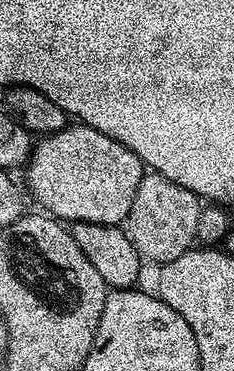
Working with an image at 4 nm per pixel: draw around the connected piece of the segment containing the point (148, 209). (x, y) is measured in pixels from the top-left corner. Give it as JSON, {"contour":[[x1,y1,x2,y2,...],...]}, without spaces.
{"contour":[[143,175,137,183,133,203,129,203,125,232,129,239,133,239,133,247,137,247,148,266,166,267,192,256,194,249,191,248,197,245,197,219,200,210,199,202,177,191,177,187,165,183,165,179]]}

